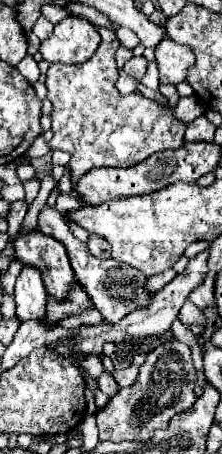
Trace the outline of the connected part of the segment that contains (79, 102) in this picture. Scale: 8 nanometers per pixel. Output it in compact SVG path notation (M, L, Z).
M99 28L101 46L97 52L79 66L51 64L47 70L47 98L53 104L53 138L47 142L38 136L26 152L30 158L39 158L51 148L59 148L71 154L71 184L75 184L83 174L97 166L135 166L143 162L149 154L159 150L181 148L185 144L185 124L173 116L171 106L161 106L155 100L145 98L141 92L131 92L121 96L115 88L117 64L115 52L119 40L113 30Z

